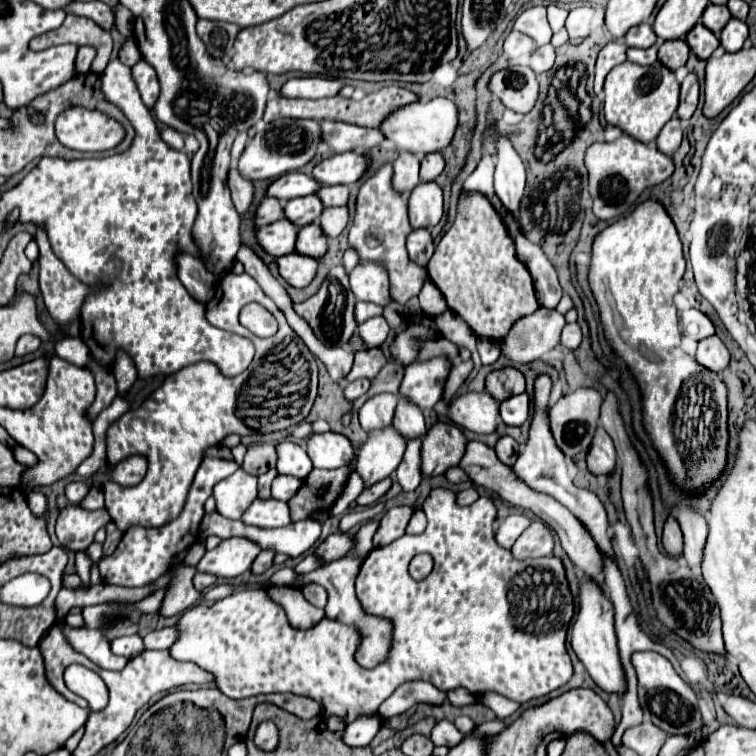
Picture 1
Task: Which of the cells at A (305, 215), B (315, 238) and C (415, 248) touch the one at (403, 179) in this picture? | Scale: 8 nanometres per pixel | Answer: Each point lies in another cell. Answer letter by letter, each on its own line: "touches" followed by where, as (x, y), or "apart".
A: apart
B: apart
C: apart

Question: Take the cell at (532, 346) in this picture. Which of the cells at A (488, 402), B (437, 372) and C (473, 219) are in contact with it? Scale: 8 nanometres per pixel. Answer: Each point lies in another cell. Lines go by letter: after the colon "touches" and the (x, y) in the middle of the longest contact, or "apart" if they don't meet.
A: apart
B: apart
C: touches (515, 321)

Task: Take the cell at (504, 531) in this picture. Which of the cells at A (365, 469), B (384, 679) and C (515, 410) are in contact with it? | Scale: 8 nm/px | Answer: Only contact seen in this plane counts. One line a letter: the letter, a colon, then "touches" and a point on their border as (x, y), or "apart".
A: apart
B: touches (495, 539)
C: apart

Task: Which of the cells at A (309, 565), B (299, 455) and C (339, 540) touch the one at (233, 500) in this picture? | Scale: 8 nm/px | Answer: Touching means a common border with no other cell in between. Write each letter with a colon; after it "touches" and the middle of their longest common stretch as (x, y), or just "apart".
A: apart
B: apart
C: apart

